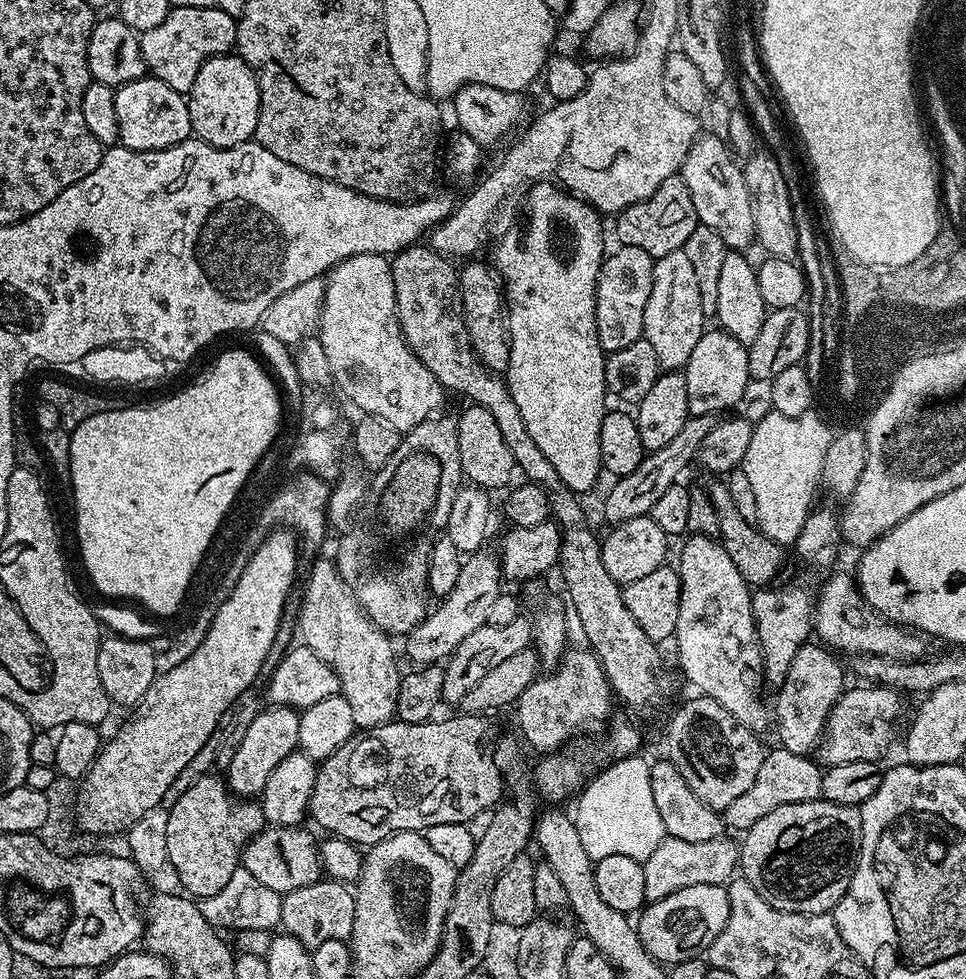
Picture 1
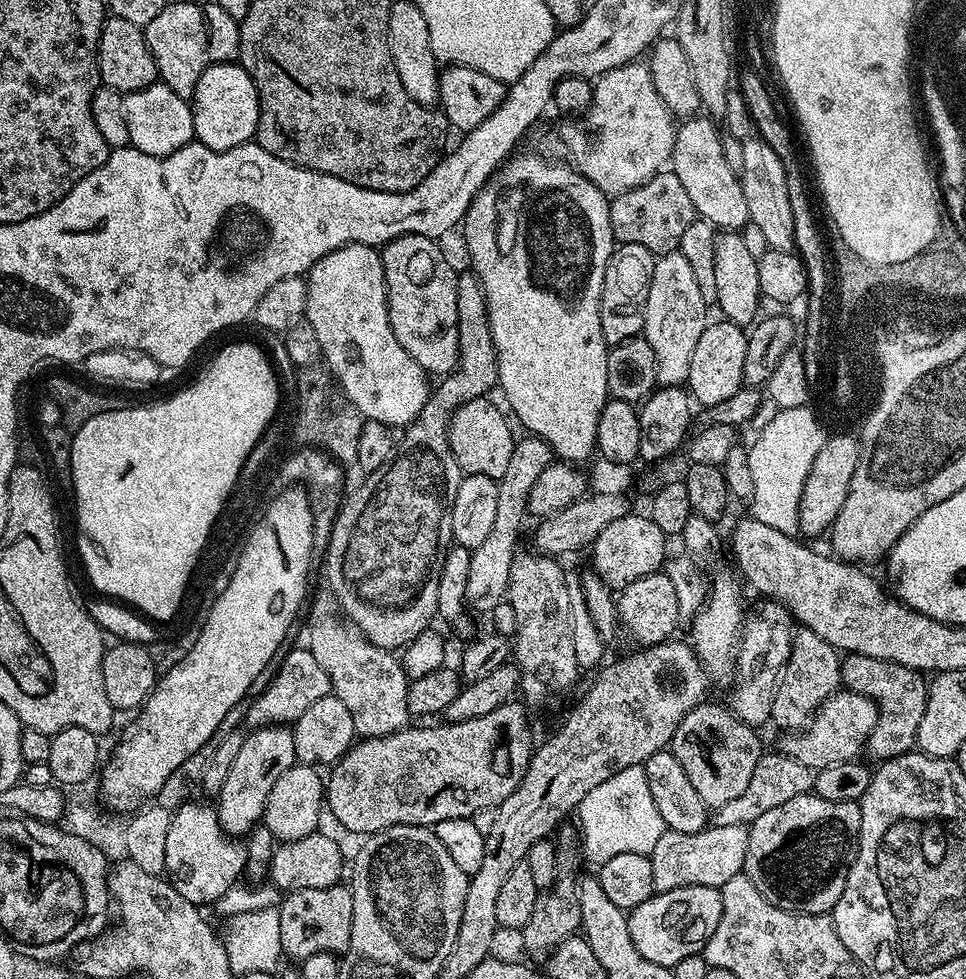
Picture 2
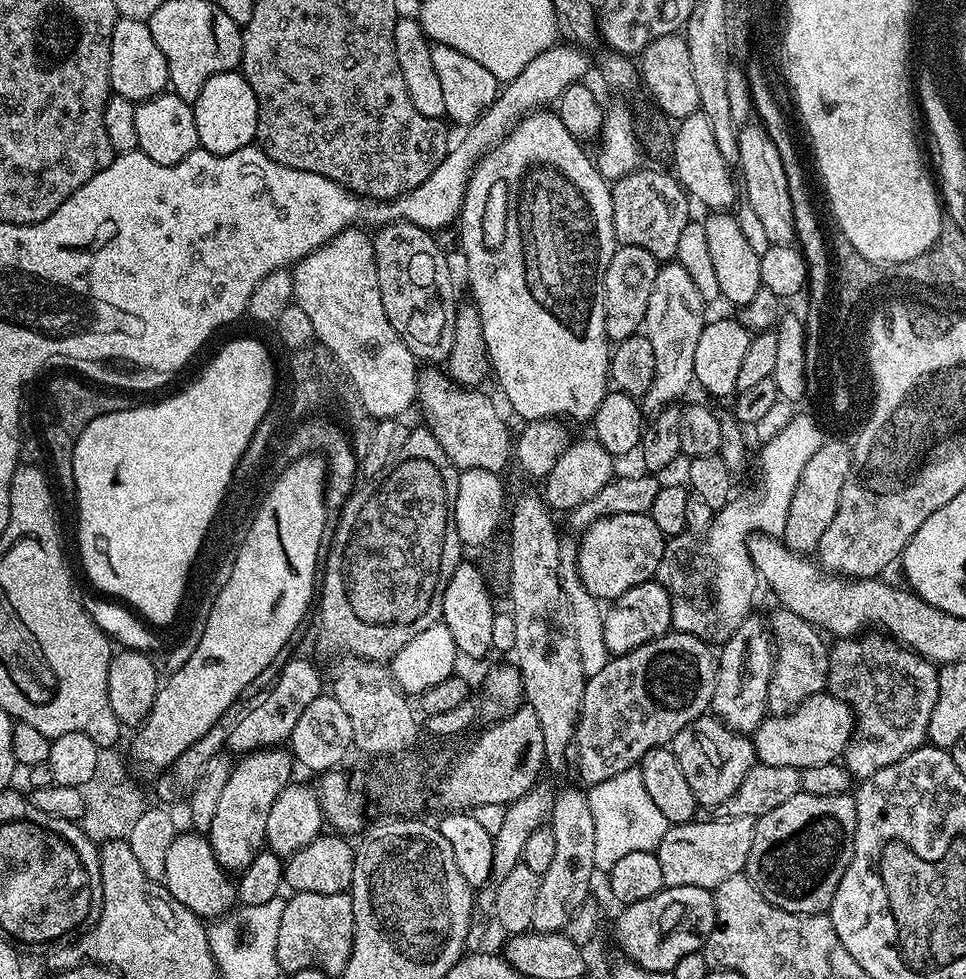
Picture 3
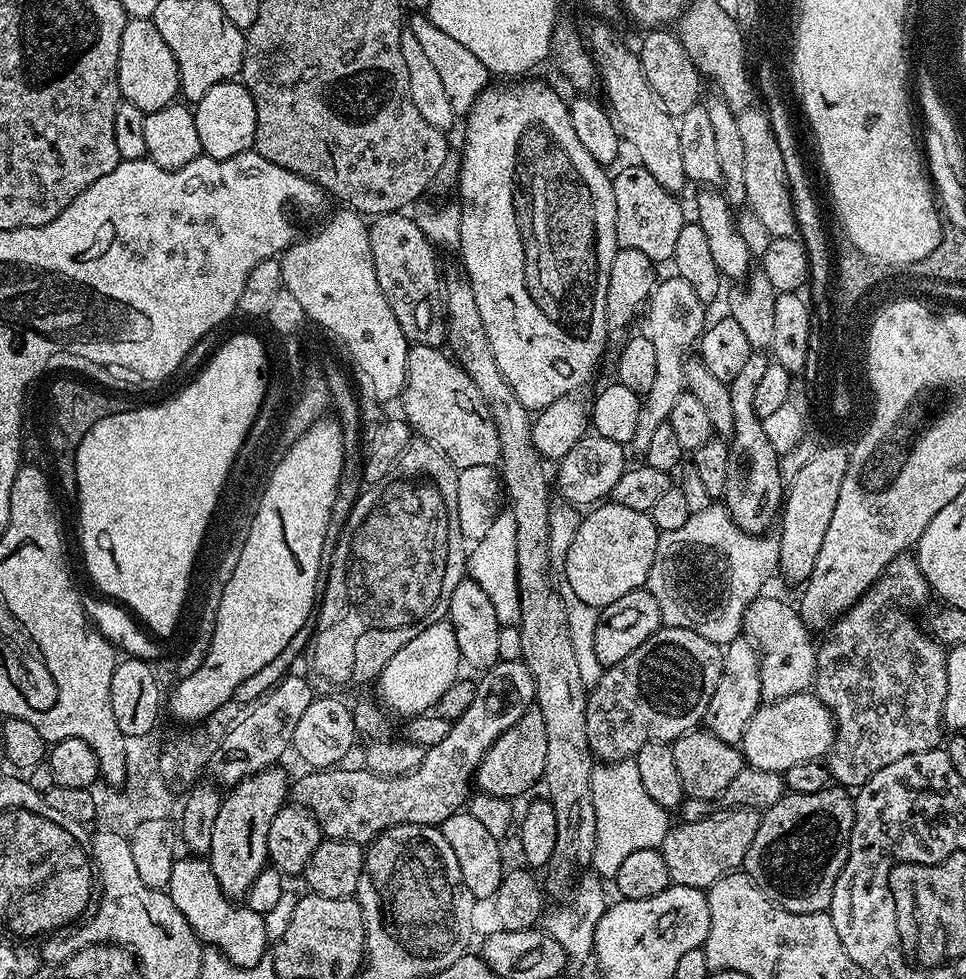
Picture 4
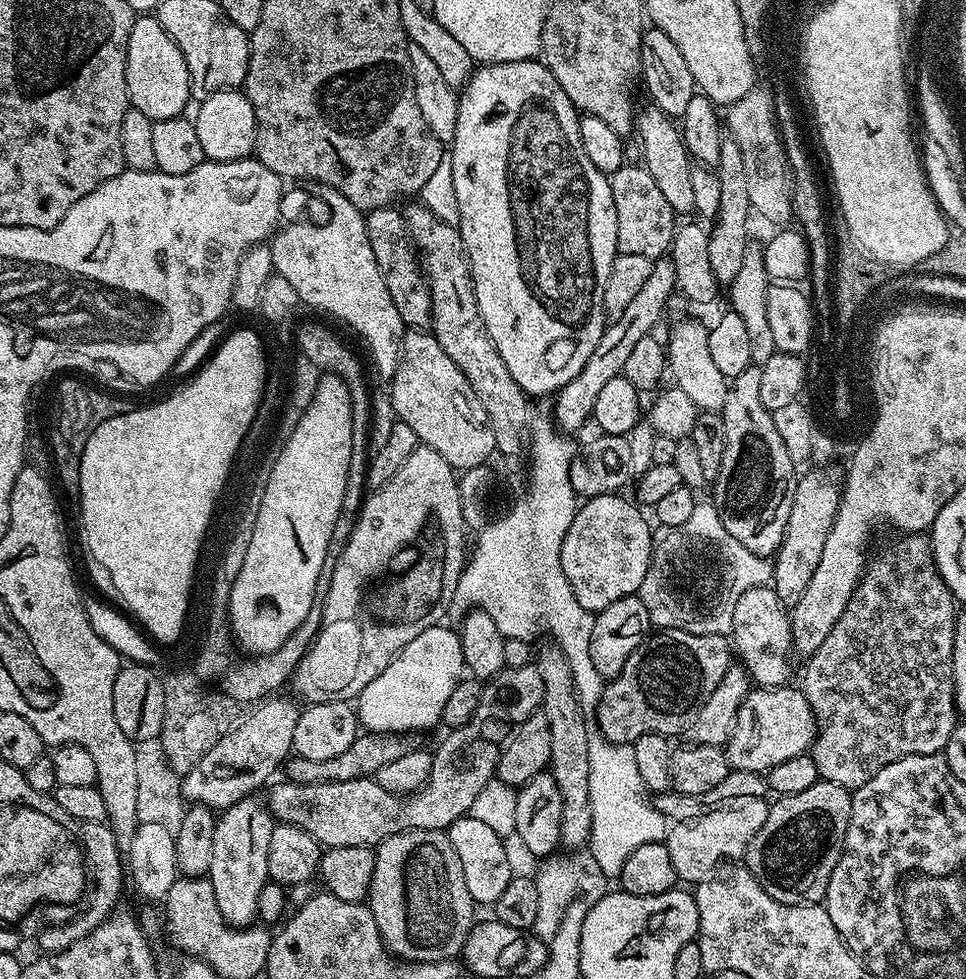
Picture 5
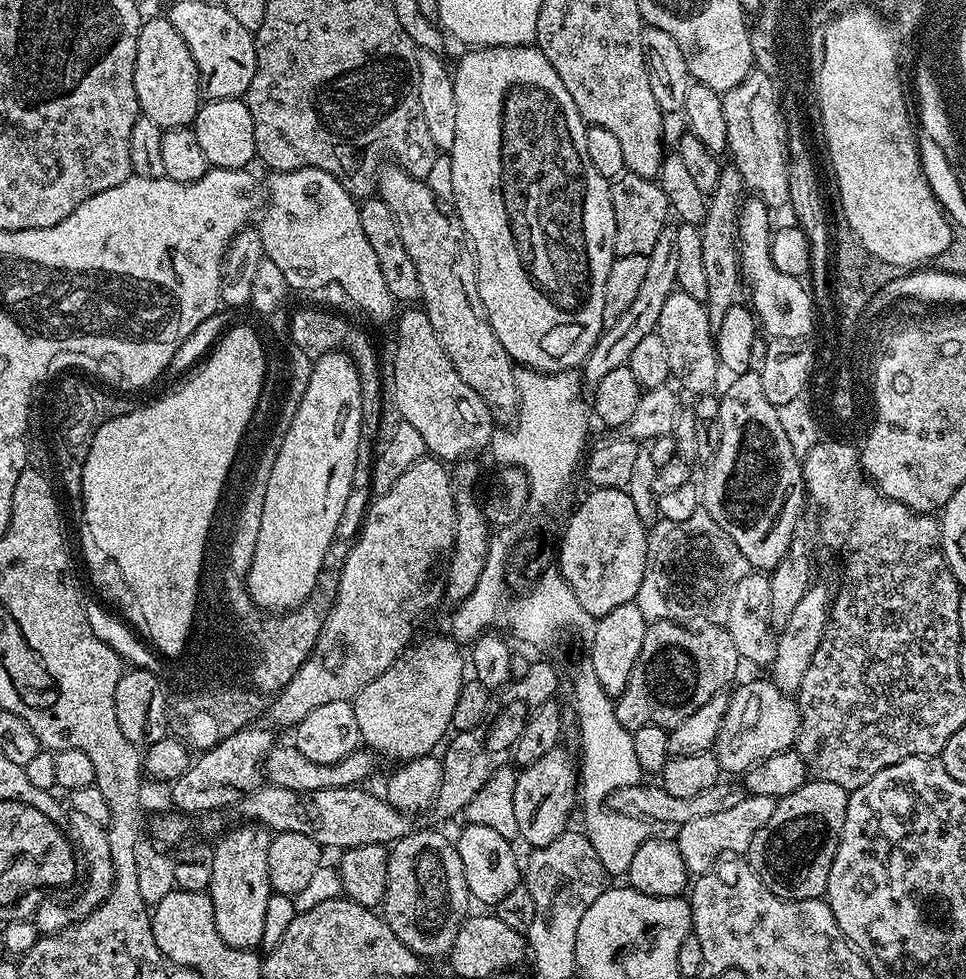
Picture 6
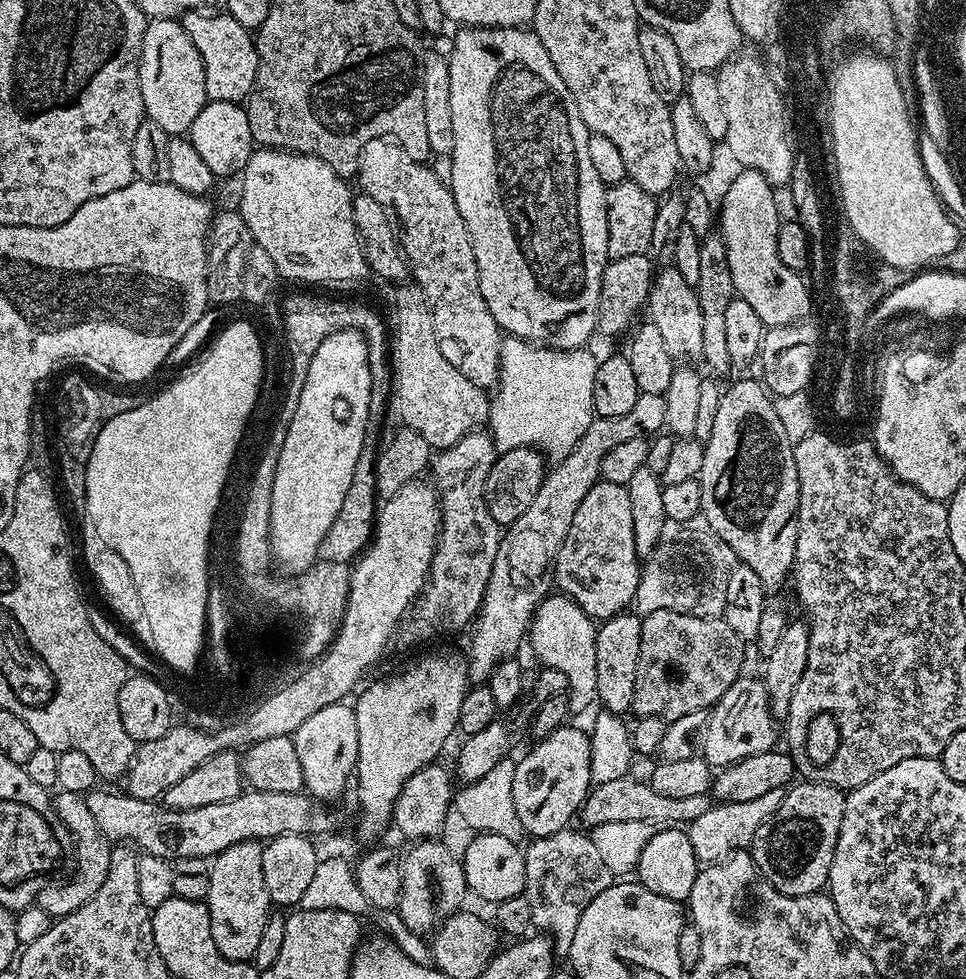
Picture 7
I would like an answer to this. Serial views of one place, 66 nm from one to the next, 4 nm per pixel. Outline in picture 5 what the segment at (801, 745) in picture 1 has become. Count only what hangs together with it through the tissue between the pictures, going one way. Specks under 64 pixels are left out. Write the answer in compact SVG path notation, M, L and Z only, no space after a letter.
M763 586L747 590L735 603L733 628L730 633L735 655L739 663L748 671L749 681L757 688L783 688L789 683L788 675L792 672L792 664L788 656L792 651L792 621L778 594L771 586Z

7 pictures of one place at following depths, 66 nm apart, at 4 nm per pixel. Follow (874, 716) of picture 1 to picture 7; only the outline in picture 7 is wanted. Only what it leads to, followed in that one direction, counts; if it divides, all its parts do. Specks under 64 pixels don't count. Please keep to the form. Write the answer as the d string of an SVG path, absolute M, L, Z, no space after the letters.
M748 674L741 675L740 679L730 686L730 690L722 694L719 702L712 705L707 715L702 729L704 761L712 765L713 769L719 770L734 762L742 762L742 758L773 751L777 747L776 724L778 720L770 710L763 679L756 677L755 680Z

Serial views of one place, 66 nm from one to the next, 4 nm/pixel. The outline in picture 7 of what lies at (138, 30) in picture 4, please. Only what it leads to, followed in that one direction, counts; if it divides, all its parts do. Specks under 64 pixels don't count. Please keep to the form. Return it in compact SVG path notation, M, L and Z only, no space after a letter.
M148 20L142 38L140 85L145 117L158 122L169 134L187 133L194 118L198 118L208 103L202 54L190 42L190 34L186 34L180 20Z

